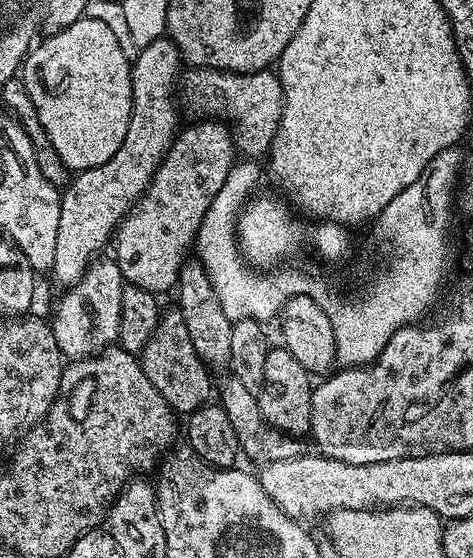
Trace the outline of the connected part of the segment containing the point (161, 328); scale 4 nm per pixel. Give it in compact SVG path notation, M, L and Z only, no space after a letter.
M163 313L159 317L148 344L141 352L140 361L142 371L148 376L148 380L152 380L160 396L164 396L171 410L179 415L189 416L211 401L211 371L196 352L196 348L192 348L192 336L188 336L188 328L181 313L173 313Z

